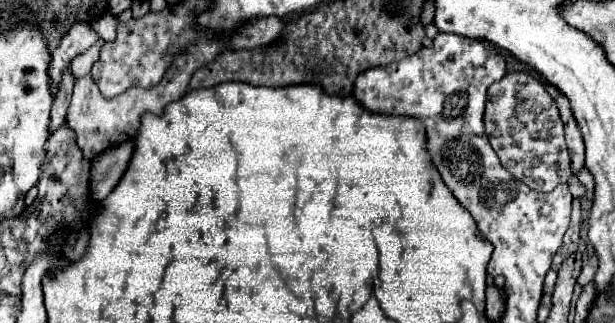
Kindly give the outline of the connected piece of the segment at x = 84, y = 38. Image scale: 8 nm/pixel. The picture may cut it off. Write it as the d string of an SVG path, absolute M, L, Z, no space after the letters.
M73 23L71 29L63 35L59 47L51 53L51 67L49 67L51 81L57 85L63 69L67 69L79 53L83 53L91 45L95 45L97 39L99 39L99 35L91 29L89 23Z

